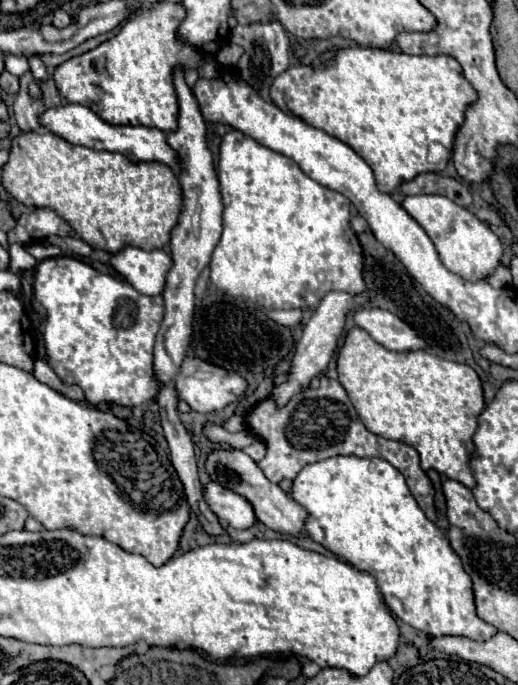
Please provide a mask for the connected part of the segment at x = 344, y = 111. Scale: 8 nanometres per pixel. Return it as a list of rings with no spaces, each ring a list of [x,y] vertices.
[[[350,46],[340,48],[336,58],[324,68],[288,68],[272,82],[270,98],[278,108],[354,148],[354,152],[374,170],[378,190],[392,194],[402,182],[408,182],[418,174],[441,172],[446,168],[452,152],[447,148],[454,146],[454,136],[464,122],[464,112],[478,100],[478,94],[464,78],[460,64],[450,56],[410,56],[398,50]]]

